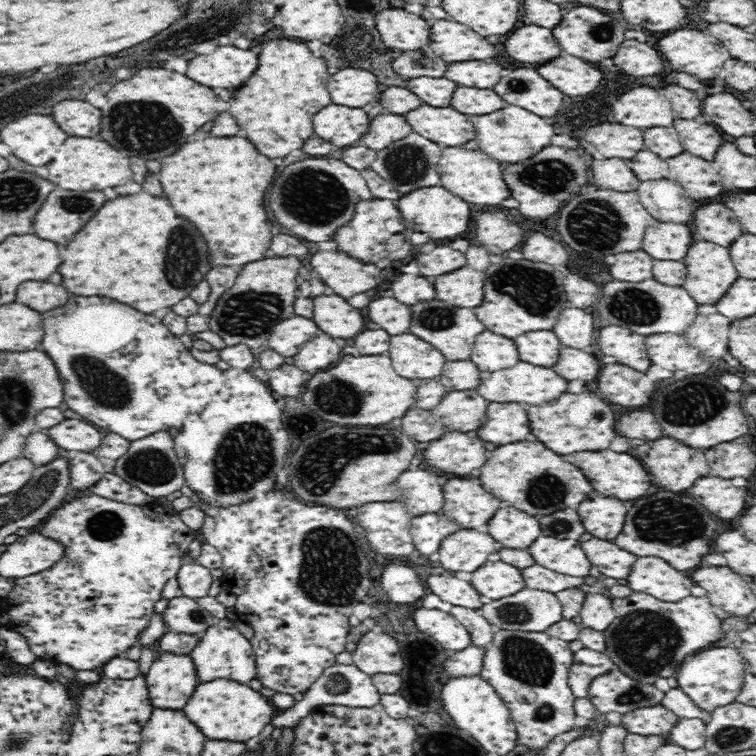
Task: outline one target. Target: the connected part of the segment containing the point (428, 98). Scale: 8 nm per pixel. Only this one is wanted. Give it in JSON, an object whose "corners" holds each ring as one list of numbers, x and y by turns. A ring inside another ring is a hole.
{"corners":[[420,77,410,80,407,88,412,90,420,100,424,100,424,104,444,108,450,106,450,98,456,90,456,84,446,78]]}

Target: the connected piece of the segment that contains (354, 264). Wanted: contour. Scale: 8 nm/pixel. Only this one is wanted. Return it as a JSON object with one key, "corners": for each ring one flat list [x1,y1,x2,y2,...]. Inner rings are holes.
{"corners":[[318,251,310,256,310,270,316,271,320,281,342,298,352,298,378,286,384,280,384,270,363,263,342,251]]}

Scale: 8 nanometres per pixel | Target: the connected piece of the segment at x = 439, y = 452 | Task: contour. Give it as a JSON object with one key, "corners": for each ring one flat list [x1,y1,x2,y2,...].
{"corners":[[446,432,440,440,428,444,424,458,442,472,466,476,472,470,478,470,480,464,484,466,486,450,480,438,470,438,464,432]]}

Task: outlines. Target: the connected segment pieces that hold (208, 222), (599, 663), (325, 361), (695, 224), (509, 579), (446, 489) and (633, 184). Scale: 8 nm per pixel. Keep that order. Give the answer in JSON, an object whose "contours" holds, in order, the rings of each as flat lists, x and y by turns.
{"contours":[[[208,136,184,144,160,162,160,182,174,212,192,220,202,232,214,265,241,268,264,258,272,242,272,224,270,218,266,218,264,194,276,176,276,166,270,158,262,156,248,138]],[[582,648,573,653,573,662,568,671,568,685,575,698,588,697,588,690,596,676,615,669,604,651]],[[316,336,314,340,304,343,304,346,293,356,294,366,304,372,318,372,328,368,332,362,340,360,342,348,330,336]],[[710,202,694,212,690,225,696,237,729,247,743,233,734,212,722,202]],[[486,561,472,572,471,585,485,601,512,596,526,588,520,569,500,561]],[[450,478,443,486,442,514,461,529,480,528,500,508,500,500,466,478]],[[595,156,591,162,590,180,594,178,594,184,598,188,614,189,618,192,636,191,641,180,631,172,626,160,618,158,603,159]]]}

